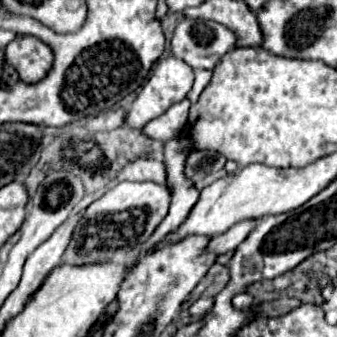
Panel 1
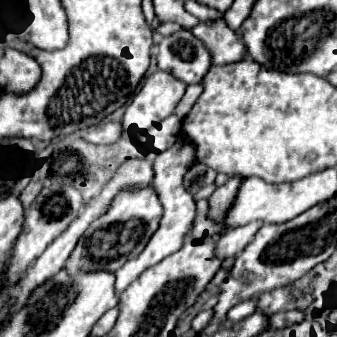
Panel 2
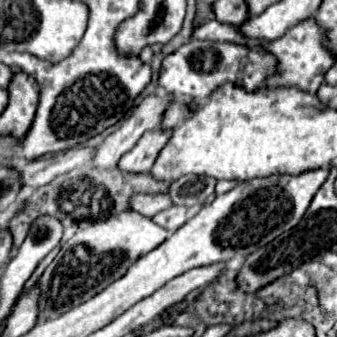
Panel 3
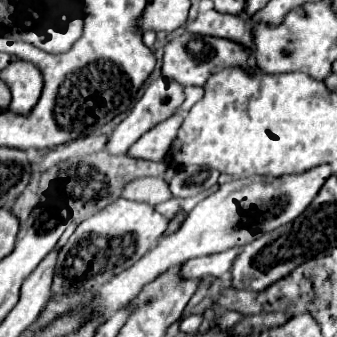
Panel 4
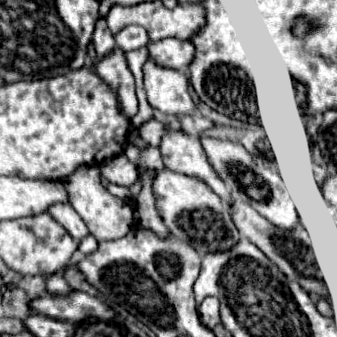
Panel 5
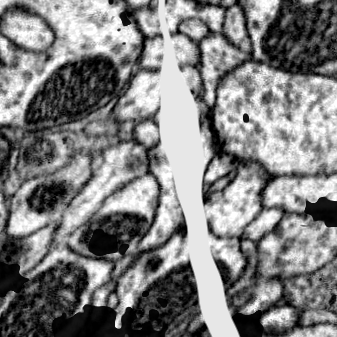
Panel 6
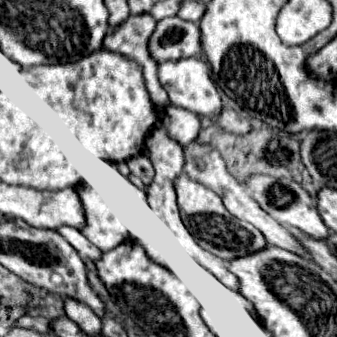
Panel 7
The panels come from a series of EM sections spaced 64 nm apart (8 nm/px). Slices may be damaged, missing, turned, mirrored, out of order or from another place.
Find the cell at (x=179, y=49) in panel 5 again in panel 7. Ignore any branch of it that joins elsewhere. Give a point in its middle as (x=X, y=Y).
(x=171, y=39)

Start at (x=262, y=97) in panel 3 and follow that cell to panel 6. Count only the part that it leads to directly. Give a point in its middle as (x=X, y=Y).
(x=292, y=124)

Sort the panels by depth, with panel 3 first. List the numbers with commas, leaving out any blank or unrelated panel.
3, 4, 1, 2, 7, 6, 5

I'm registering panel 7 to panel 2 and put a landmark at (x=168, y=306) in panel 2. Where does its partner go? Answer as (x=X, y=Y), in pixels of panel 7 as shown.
(x=156, y=318)

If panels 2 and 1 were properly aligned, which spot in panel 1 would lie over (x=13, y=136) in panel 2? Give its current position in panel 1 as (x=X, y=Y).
(x=22, y=116)

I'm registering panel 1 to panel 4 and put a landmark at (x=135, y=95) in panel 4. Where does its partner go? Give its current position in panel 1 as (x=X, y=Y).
(x=145, y=78)

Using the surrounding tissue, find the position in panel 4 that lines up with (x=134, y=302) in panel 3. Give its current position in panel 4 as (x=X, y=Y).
(x=137, y=294)

